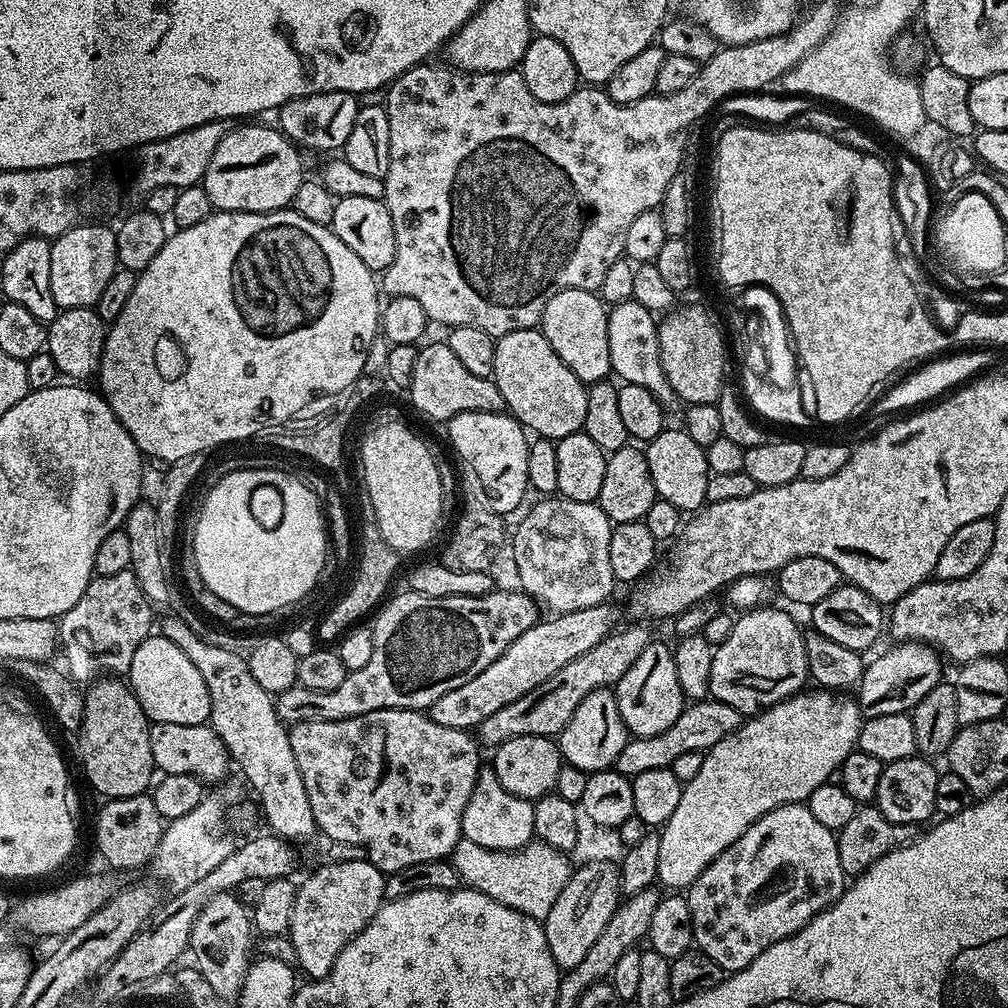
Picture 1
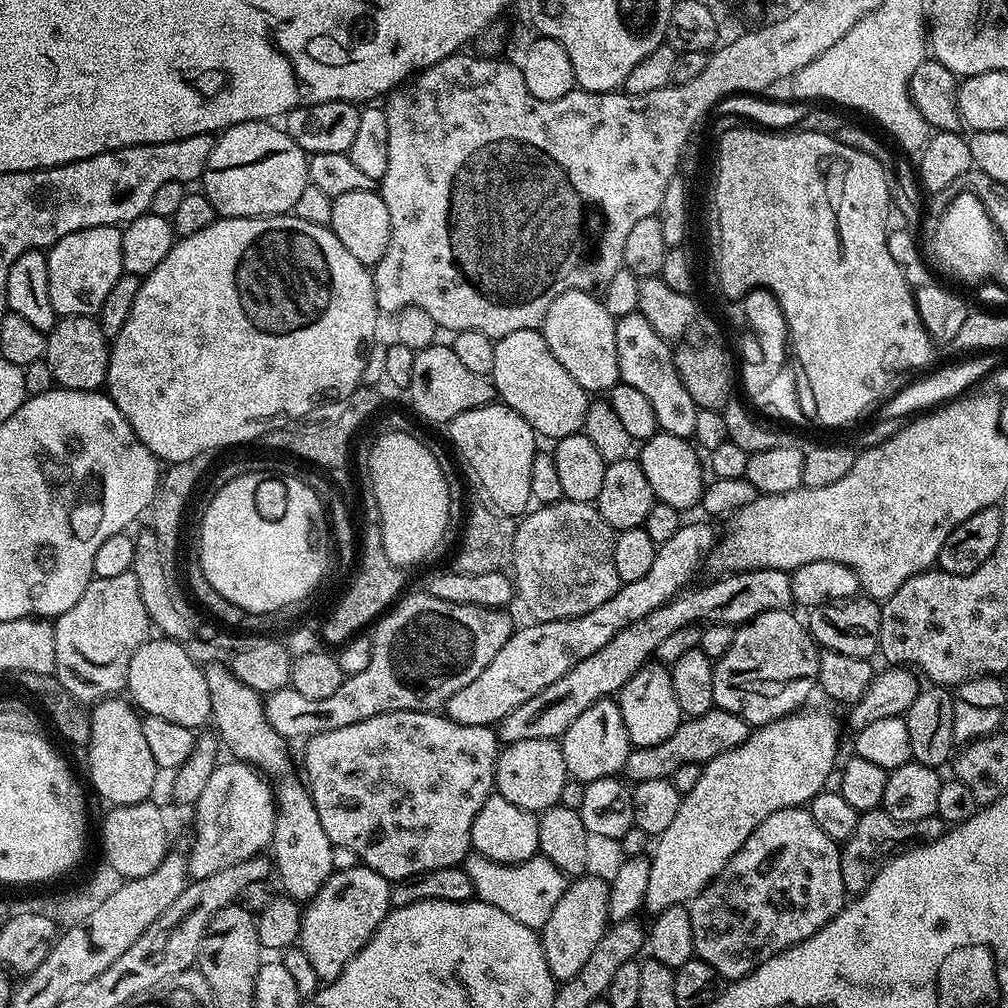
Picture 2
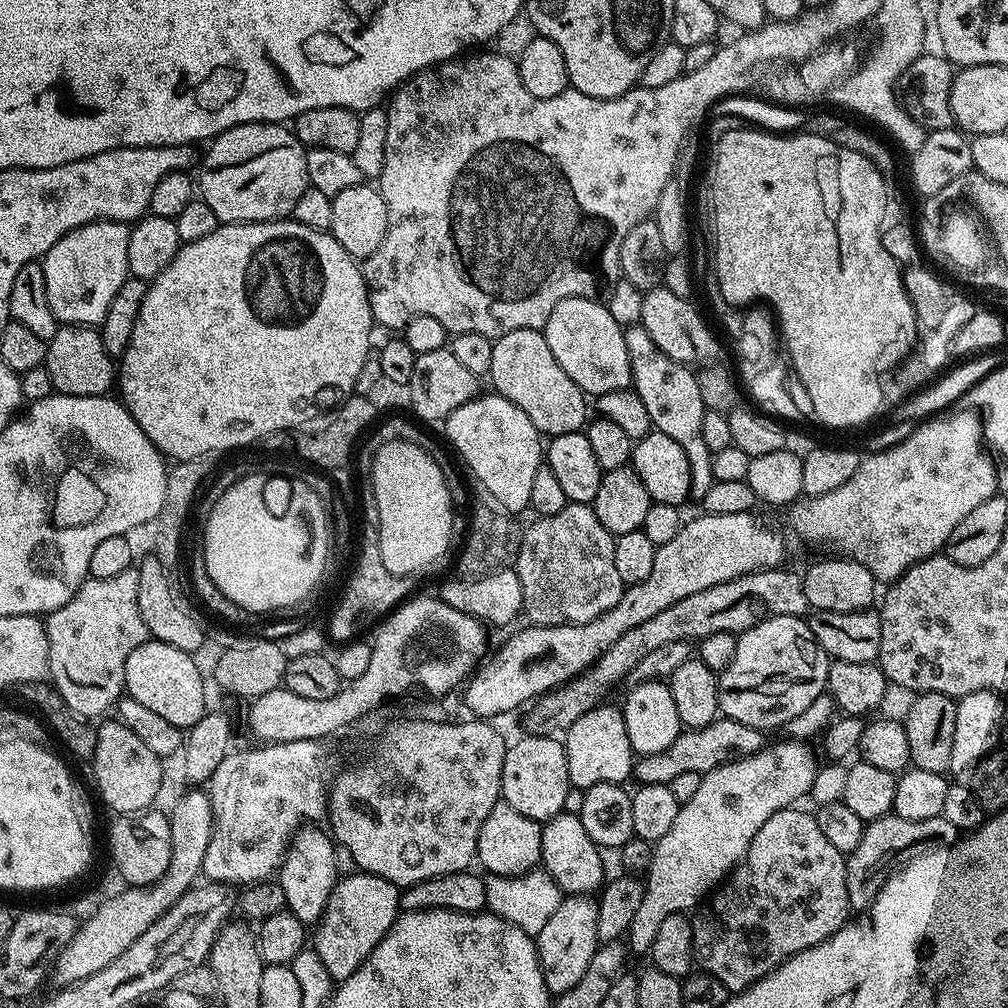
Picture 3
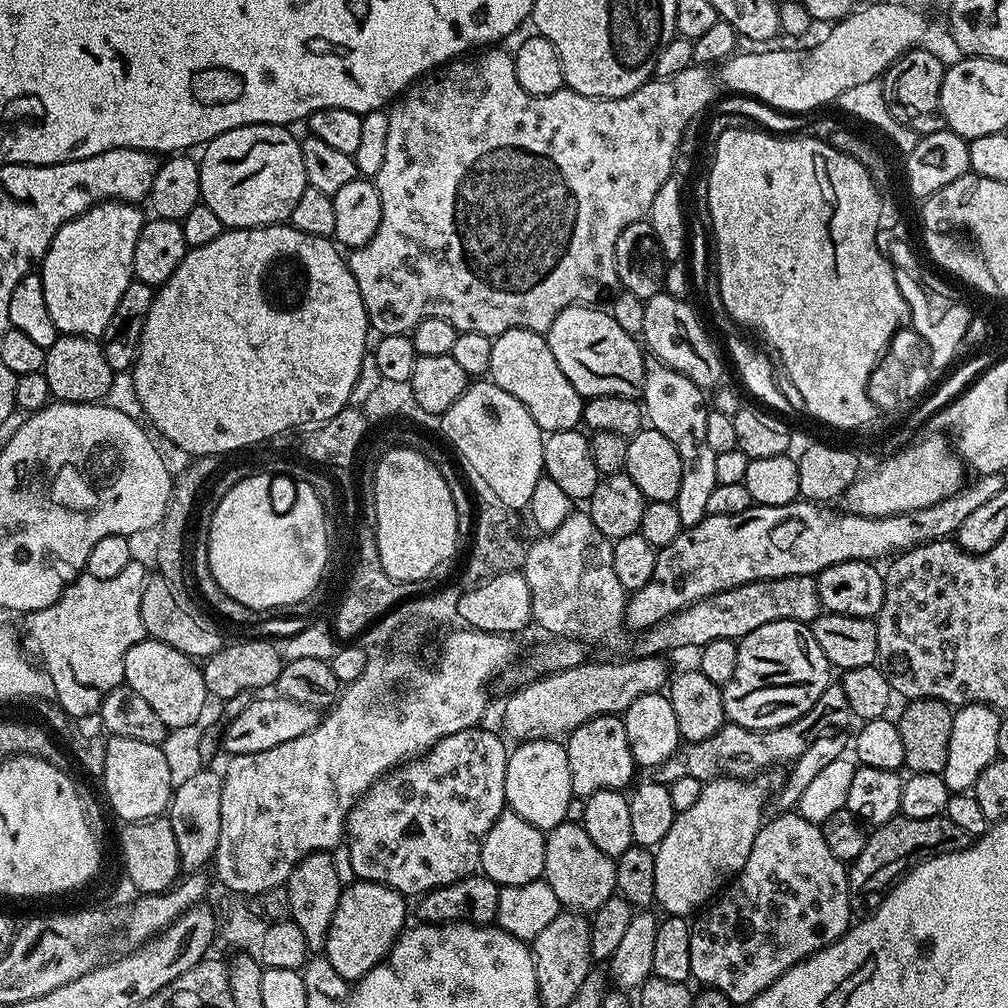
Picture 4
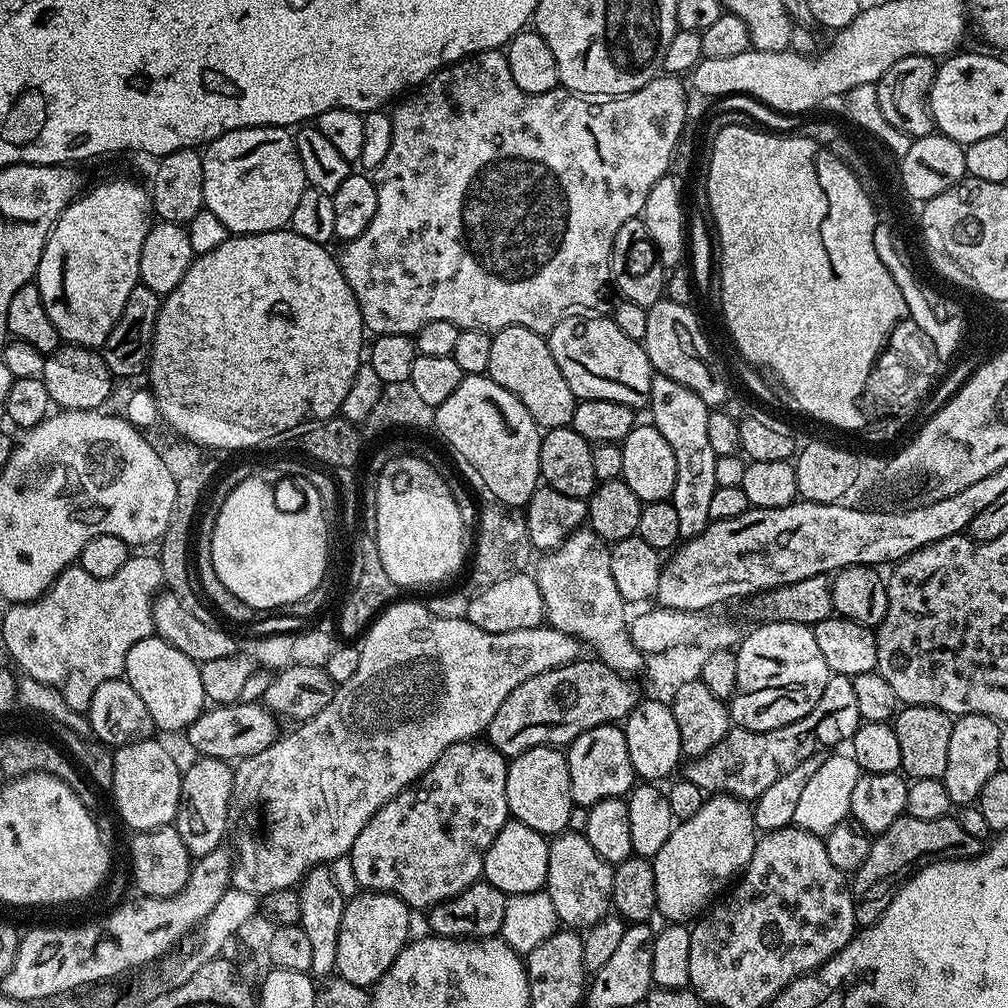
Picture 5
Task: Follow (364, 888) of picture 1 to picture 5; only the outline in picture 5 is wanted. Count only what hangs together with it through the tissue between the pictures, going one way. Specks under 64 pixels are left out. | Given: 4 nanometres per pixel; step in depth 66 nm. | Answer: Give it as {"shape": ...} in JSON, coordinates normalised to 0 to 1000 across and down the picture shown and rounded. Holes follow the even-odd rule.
{"shape":[[[357,883],[341,898],[339,919],[335,923],[335,950],[333,951],[333,964],[336,971],[351,974],[351,978],[368,981],[389,960],[391,950],[405,936],[407,926],[405,920],[409,917],[410,906],[405,898],[399,895],[389,885],[366,885]]]}

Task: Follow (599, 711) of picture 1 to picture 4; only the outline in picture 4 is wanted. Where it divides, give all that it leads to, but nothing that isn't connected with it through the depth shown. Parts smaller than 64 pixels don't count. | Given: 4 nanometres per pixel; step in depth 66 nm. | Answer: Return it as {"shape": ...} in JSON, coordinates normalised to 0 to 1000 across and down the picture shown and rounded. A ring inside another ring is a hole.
{"shape":[[[614,709],[591,710],[578,716],[563,727],[562,741],[565,752],[567,784],[570,789],[582,792],[593,784],[619,784],[628,777],[629,755],[625,748],[625,736],[621,732],[621,720]]]}

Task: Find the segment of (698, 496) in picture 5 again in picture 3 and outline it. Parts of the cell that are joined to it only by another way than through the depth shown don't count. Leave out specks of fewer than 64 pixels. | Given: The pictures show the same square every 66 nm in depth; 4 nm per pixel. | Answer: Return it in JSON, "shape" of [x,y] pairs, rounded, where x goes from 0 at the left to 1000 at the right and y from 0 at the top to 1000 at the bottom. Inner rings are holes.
{"shape":[[[628,321],[619,325],[619,338],[621,339],[621,351],[625,355],[625,367],[627,368],[627,385],[637,395],[642,409],[645,411],[645,419],[650,428],[669,435],[677,446],[681,446],[681,454],[685,464],[685,492],[690,498],[697,497],[700,486],[706,481],[706,448],[696,436],[696,415],[699,404],[696,397],[696,389],[693,387],[691,370],[686,364],[674,361],[666,357],[653,343],[649,343],[649,335],[641,331],[638,321]]]}

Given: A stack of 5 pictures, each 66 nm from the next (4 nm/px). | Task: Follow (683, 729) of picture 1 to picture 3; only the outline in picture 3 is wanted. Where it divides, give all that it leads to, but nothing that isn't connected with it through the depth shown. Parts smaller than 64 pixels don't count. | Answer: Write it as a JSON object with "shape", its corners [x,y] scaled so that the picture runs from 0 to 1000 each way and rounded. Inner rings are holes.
{"shape":[[[711,712],[708,716],[704,716],[704,720],[696,720],[695,722],[684,722],[676,725],[673,732],[669,732],[669,736],[665,736],[665,740],[661,740],[661,744],[657,744],[653,748],[645,748],[644,750],[636,750],[629,758],[629,774],[632,779],[637,778],[662,778],[666,779],[669,772],[673,772],[673,768],[681,768],[682,766],[693,766],[695,768],[708,764],[712,760],[721,758],[724,754],[734,754],[738,750],[747,750],[749,746],[759,741],[759,727],[753,722],[745,722],[736,716],[728,716],[721,712]]]}

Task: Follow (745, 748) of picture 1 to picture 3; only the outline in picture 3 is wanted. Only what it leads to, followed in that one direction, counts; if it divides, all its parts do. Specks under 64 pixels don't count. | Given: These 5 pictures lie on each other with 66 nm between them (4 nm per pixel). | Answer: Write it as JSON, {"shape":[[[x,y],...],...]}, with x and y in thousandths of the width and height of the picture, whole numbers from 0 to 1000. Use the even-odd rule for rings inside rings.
{"shape":[[[777,733],[771,738],[763,737],[747,750],[724,754],[721,758],[695,769],[688,792],[676,798],[673,812],[669,812],[665,823],[661,823],[661,827],[657,827],[657,831],[650,834],[647,854],[641,866],[637,899],[633,899],[621,930],[622,939],[628,945],[646,945],[649,927],[653,927],[657,911],[667,905],[679,907],[689,902],[707,882],[718,876],[722,866],[733,857],[740,843],[744,843],[744,835],[748,835],[748,827],[752,827],[756,815],[760,815],[760,812],[764,812],[772,804],[787,801],[797,790],[801,791],[805,787],[812,765],[810,750],[805,742],[807,739],[797,734]]]}

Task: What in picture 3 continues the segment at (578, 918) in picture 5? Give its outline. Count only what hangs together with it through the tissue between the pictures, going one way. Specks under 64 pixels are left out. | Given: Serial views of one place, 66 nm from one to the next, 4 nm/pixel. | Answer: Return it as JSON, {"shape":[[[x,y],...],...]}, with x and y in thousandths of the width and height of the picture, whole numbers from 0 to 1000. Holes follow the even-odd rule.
{"shape":[[[556,806],[550,812],[539,814],[536,822],[538,827],[538,843],[536,857],[539,864],[554,875],[557,886],[565,889],[587,889],[594,886],[601,876],[599,869],[599,853],[597,843],[581,827],[581,819],[577,819],[574,810],[564,806]]]}

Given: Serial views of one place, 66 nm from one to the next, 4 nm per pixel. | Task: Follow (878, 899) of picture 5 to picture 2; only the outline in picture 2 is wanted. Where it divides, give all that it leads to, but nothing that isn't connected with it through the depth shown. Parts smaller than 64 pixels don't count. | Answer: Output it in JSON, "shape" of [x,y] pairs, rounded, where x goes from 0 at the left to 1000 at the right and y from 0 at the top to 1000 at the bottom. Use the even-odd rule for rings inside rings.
{"shape":[[[876,801],[869,802],[865,806],[853,807],[851,819],[847,819],[847,827],[843,827],[843,831],[836,834],[833,841],[835,879],[838,886],[858,885],[881,854],[905,841],[912,841],[915,837],[922,837],[935,831],[938,824],[938,818],[930,809],[911,812],[907,815],[895,815],[883,812],[883,808],[879,808]]]}

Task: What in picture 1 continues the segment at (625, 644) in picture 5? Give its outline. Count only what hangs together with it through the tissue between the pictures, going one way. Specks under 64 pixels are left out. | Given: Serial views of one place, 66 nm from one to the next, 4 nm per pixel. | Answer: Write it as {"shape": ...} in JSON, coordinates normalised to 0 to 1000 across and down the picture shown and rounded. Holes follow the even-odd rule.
{"shape":[[[546,492],[530,501],[526,508],[515,518],[510,534],[506,536],[506,548],[516,577],[517,586],[531,595],[537,604],[545,608],[572,607],[581,605],[581,601],[593,601],[606,594],[605,589],[612,580],[606,564],[605,530],[609,523],[601,514],[594,499],[569,498]]]}

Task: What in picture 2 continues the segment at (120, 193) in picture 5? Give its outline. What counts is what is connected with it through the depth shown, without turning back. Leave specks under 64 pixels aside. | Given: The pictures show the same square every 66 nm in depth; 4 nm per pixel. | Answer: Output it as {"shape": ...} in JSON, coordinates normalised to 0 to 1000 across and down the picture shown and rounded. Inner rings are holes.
{"shape":[[[97,224],[65,232],[65,236],[47,247],[46,253],[50,268],[50,304],[54,304],[57,314],[95,313],[113,280],[117,280],[117,276],[124,271],[121,264],[121,229],[115,224]]]}

